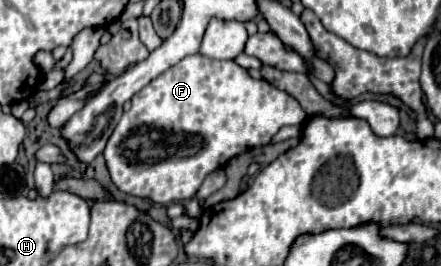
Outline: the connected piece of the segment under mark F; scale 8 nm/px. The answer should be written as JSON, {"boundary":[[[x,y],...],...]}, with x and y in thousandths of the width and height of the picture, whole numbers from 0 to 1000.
{"boundary":[[[454,199],[345,297],[317,335],[295,410],[249,508],[236,590],[259,695],[349,763],[435,748],[458,680],[526,590],[608,545],[644,470],[680,470],[694,417],[653,350],[562,282],[535,229],[494,229]]]}

